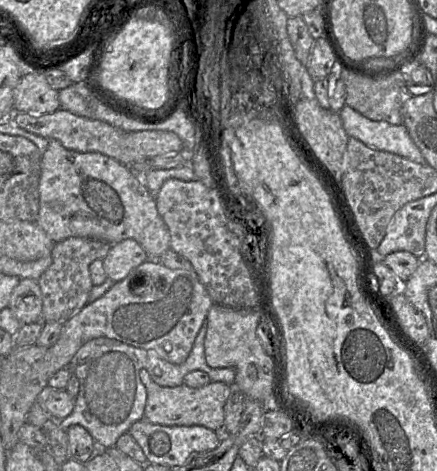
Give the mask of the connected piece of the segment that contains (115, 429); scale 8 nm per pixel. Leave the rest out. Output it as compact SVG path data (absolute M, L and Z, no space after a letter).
M205 318L190 354L181 364L170 363L152 350L138 348L107 337L98 337L86 342L67 367L79 380L79 392L75 398L74 409L65 419L58 421L58 425L64 430L73 425L82 426L101 449L114 447L122 434L128 432L135 422L144 418L147 390L140 378L142 369L149 373L156 384L163 387L182 385L184 376L194 370L207 373L210 382L233 384L235 382L233 369L211 368L207 365L204 348L206 332L207 319Z

